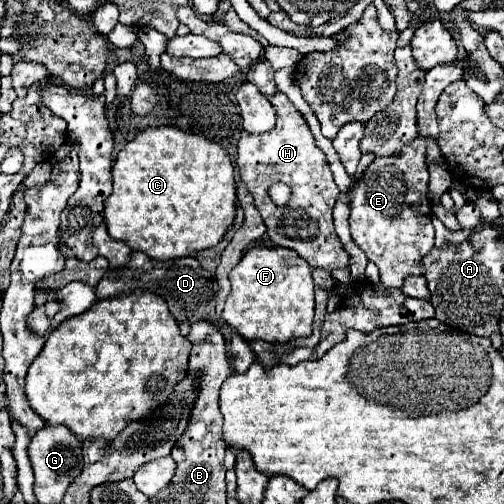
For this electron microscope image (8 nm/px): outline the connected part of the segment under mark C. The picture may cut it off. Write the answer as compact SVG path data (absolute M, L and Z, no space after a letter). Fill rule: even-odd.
M146 127L122 147L112 167L114 191L104 201L104 221L116 241L124 241L132 251L144 251L156 261L196 255L220 243L236 215L236 181L228 153L202 135L192 135L176 127Z

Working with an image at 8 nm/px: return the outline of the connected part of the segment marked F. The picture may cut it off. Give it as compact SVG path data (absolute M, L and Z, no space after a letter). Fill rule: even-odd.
M250 247L240 263L230 271L232 291L226 297L222 319L246 341L266 341L266 343L288 343L312 333L314 319L314 283L312 267L290 249L284 247Z

